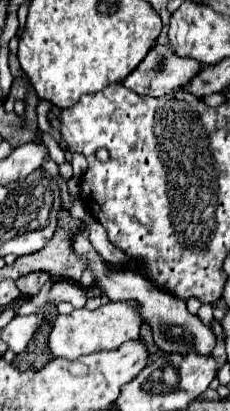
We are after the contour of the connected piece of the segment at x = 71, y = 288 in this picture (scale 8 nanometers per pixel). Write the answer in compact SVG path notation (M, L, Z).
M57 281L53 283L53 289L51 289L51 299L45 307L57 307L61 301L75 301L75 309L81 309L85 307L85 289L79 287L79 283L71 283L71 281Z

